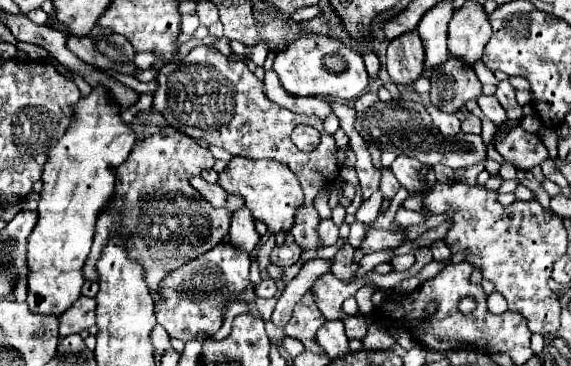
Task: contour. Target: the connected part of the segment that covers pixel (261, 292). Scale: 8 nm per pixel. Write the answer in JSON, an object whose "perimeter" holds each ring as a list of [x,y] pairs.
{"perimeter":[[[264,279],[260,285],[256,285],[254,287],[254,293],[258,295],[258,297],[274,297],[276,295],[276,283],[272,281],[272,279]]]}

